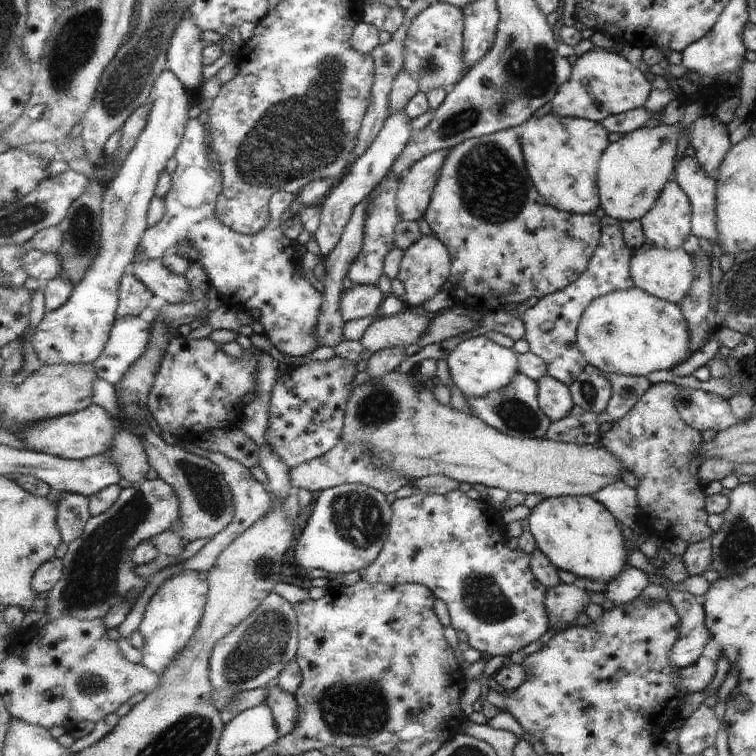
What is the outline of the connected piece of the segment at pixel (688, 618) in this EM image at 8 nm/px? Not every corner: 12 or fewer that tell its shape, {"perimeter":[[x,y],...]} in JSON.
{"perimeter":[[669,588],[682,620],[669,658],[683,669],[701,657],[711,637],[698,597]]}

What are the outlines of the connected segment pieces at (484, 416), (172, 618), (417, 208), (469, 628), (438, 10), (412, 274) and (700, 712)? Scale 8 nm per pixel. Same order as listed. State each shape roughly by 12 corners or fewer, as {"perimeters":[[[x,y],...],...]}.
{"perimeters":[[[538,382],[467,398],[473,415],[514,438],[546,439]],[[207,571],[164,580],[139,627],[141,664],[163,675],[206,614]],[[449,149],[419,160],[402,176],[402,220],[426,217]],[[461,490],[392,504],[359,571],[418,583],[482,658],[550,628],[532,556]],[[439,1],[411,27],[404,69],[422,93],[454,88],[464,10]],[[433,234],[405,251],[402,299],[420,307],[450,281],[451,256]],[[705,704],[683,722],[678,753],[699,755],[719,724]]]}

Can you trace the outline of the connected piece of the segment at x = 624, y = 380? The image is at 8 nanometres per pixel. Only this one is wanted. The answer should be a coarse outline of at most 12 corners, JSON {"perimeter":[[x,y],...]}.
{"perimeter":[[609,374],[606,413],[618,424],[653,385],[639,376]]}

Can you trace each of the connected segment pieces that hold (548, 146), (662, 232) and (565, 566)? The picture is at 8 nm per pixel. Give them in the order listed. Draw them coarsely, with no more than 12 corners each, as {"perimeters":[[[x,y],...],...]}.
{"perimeters":[[[537,114],[520,139],[548,206],[601,208],[600,123]],[[667,182],[641,220],[646,241],[681,249],[691,233],[686,194]],[[591,496],[528,517],[549,561],[609,585],[629,568],[614,515]]]}

